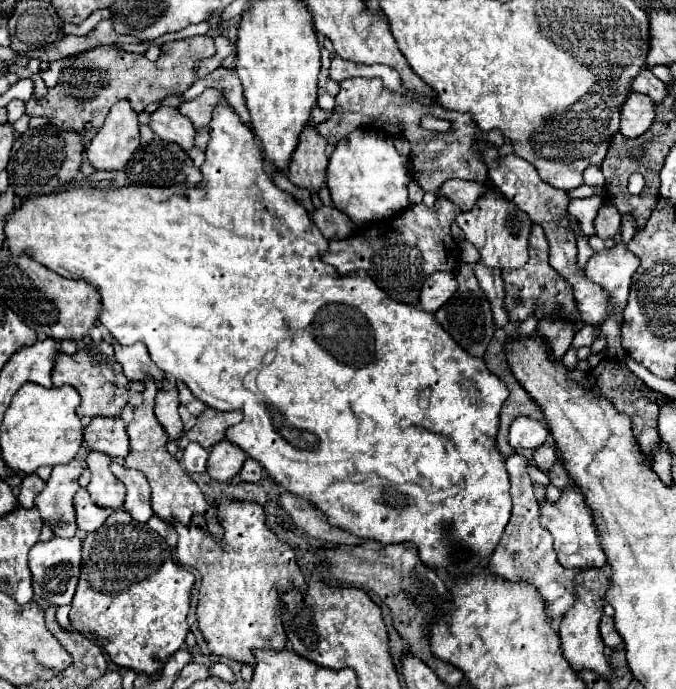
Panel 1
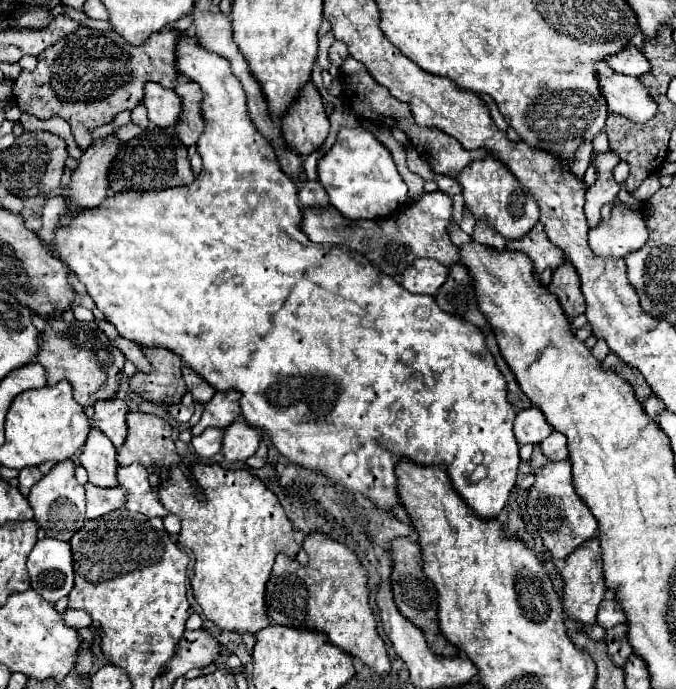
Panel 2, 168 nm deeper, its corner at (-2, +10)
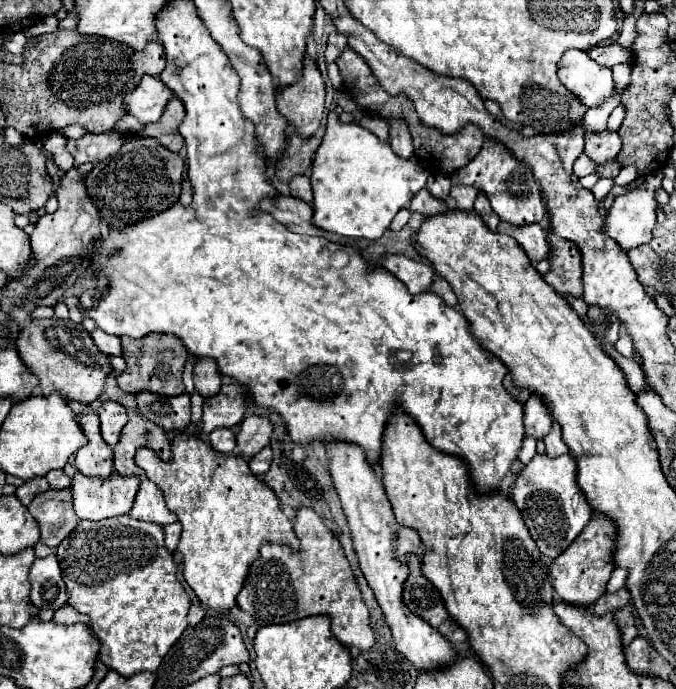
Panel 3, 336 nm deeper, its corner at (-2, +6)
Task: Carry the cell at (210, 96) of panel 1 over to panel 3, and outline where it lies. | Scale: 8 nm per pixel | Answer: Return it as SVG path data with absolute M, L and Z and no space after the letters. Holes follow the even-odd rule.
M173 96L167 102L167 108L163 116L157 120L157 124L145 124L143 130L135 132L139 138L155 138L161 146L165 146L171 152L181 152L183 150L183 140L179 134L179 124L185 118L185 106Z

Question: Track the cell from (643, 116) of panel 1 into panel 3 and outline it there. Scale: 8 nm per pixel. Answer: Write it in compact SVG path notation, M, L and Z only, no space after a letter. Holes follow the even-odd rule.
M571 48L557 64L561 84L575 94L585 106L597 106L605 96L613 94L613 74L609 68L589 60L583 50Z

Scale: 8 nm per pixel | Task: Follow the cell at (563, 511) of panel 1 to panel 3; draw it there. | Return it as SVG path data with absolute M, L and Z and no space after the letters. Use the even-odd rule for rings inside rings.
M535 454L533 460L517 474L511 492L539 552L549 558L557 558L593 516L593 510L577 484L577 462L571 454L557 458Z

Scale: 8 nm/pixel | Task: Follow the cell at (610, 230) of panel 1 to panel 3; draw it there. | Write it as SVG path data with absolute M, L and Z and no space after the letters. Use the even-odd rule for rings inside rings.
M613 130L585 134L585 154L595 164L605 164L609 160L615 160L619 150L621 150L621 138Z

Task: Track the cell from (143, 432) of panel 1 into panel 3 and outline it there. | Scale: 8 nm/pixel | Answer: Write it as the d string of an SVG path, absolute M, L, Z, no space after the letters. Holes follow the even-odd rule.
M129 410L129 422L123 426L121 438L113 448L113 466L119 474L129 476L129 474L139 474L143 472L133 464L133 456L137 448L147 446L160 456L164 462L171 459L171 444L163 428L157 428L157 424L145 420L139 416L139 412Z

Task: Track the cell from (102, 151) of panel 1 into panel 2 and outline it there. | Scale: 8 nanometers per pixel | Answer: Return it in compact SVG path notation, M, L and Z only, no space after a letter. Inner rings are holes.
M111 132L109 136L95 140L83 152L65 192L71 208L93 208L105 200L109 190L109 168L121 146L123 142Z

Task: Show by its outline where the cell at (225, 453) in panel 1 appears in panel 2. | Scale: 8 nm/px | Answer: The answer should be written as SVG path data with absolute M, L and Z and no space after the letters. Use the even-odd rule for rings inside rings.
M235 420L223 434L221 454L227 462L245 462L255 454L259 446L259 434L255 428L245 424L243 420Z

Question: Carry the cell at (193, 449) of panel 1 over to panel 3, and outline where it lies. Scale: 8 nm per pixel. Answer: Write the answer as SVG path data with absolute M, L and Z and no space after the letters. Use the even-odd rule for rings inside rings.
M217 428L213 434L209 434L209 442L217 452L233 452L237 446L235 432L229 428Z

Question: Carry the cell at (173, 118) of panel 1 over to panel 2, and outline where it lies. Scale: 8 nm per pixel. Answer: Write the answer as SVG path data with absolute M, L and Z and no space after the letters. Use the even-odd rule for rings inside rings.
M155 82L145 86L143 104L147 106L149 120L159 128L173 128L181 120L181 98L173 90L165 90Z

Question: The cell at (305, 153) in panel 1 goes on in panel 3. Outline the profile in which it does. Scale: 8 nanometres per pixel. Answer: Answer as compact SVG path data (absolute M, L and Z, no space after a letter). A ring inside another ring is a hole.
M305 54L303 76L285 88L277 88L277 110L297 128L303 138L309 138L321 126L325 114L325 84L317 64Z

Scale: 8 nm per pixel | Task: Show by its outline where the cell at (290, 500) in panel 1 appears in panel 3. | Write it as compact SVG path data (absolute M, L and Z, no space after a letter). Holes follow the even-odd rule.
M399 528L399 536L397 536L397 556L403 564L407 564L407 556L415 554L415 556L423 556L425 554L425 546L419 538L419 534L411 528Z

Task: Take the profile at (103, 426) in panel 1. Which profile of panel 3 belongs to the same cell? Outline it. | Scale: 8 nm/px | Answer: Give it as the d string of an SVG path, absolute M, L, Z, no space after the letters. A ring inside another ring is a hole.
M101 402L99 418L101 418L101 434L105 442L113 448L119 440L123 424L127 422L127 410L119 402Z

